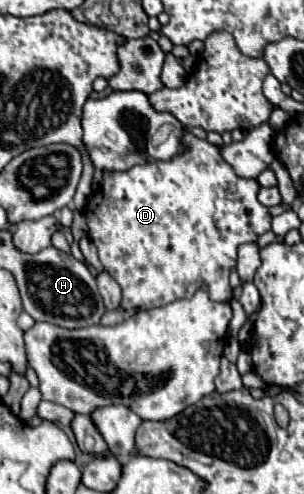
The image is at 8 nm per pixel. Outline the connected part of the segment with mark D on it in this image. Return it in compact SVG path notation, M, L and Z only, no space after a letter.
M186 133L184 143L188 145L188 151L178 155L178 157L174 157L174 159L170 159L170 161L156 161L156 163L150 163L150 165L136 165L134 169L130 169L126 173L106 173L106 177L102 181L102 189L98 193L94 193L90 197L90 201L86 203L86 207L84 207L84 215L86 215L86 221L88 221L88 235L90 235L92 243L98 249L98 257L100 257L104 269L112 275L112 279L122 289L122 309L156 309L156 307L168 305L168 303L172 303L176 299L192 297L200 287L208 289L208 297L212 301L230 301L232 287L230 287L228 277L230 277L230 271L236 267L238 245L242 245L242 243L256 243L262 233L270 231L272 217L268 213L268 207L264 207L258 201L260 183L256 179L238 177L230 169L230 165L226 165L226 161L222 161L216 145L212 145L208 141L202 141L202 139L198 139L198 137L190 135L190 133Z

